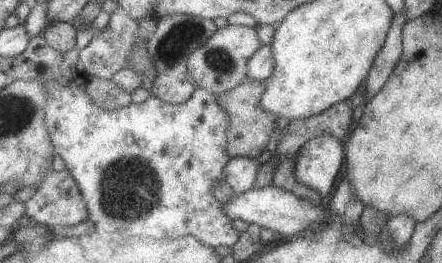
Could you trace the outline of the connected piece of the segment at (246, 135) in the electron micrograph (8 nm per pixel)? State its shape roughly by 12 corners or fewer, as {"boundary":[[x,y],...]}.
{"boundary":[[264,83],[216,96],[230,121],[230,158],[265,158],[277,118],[259,107]]}

